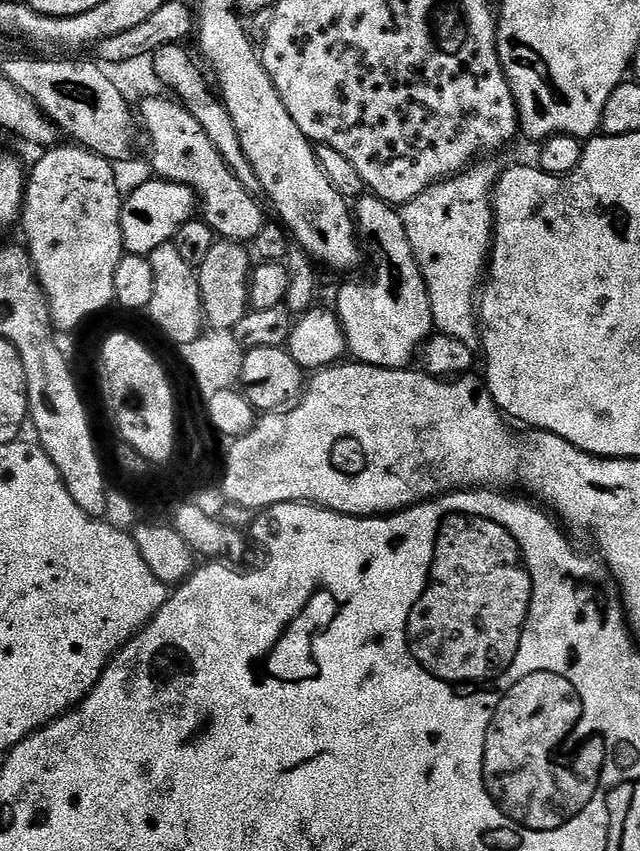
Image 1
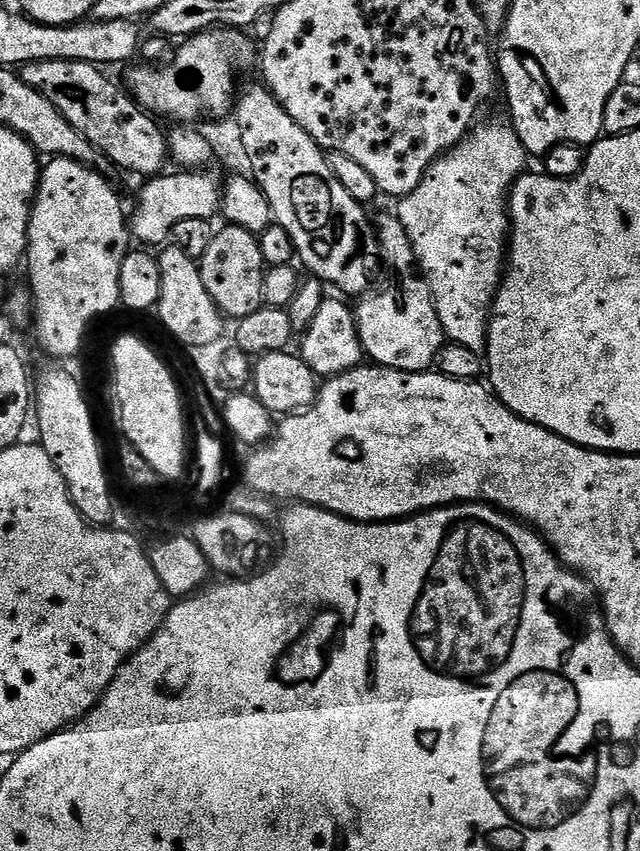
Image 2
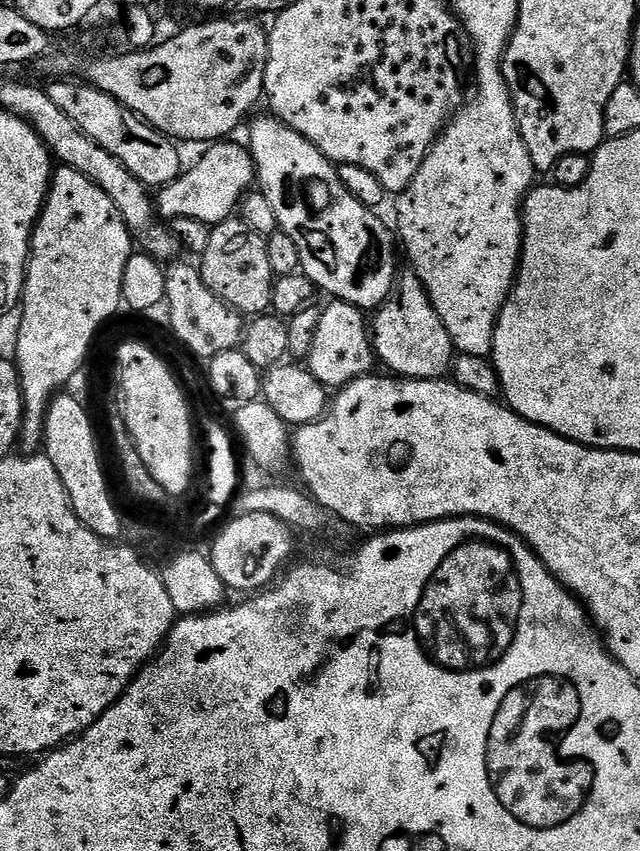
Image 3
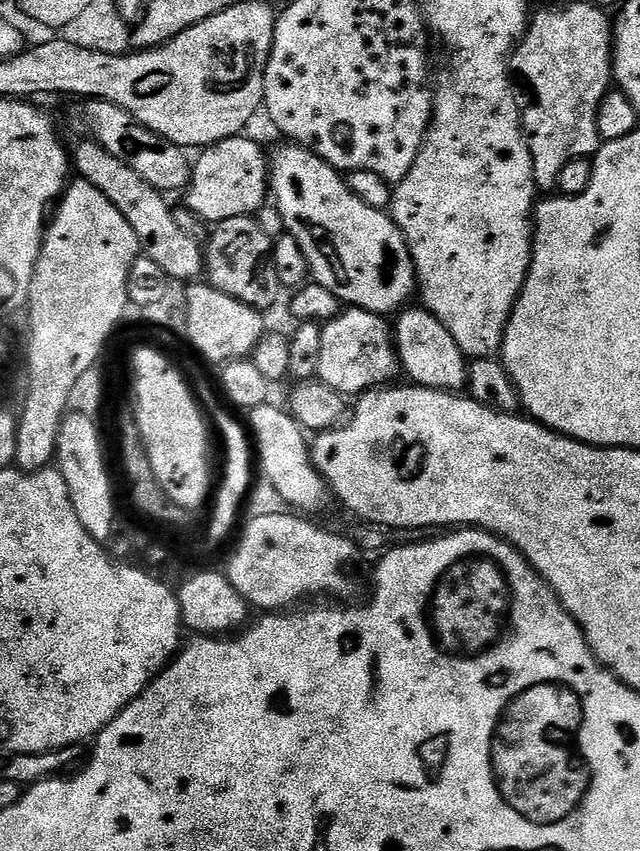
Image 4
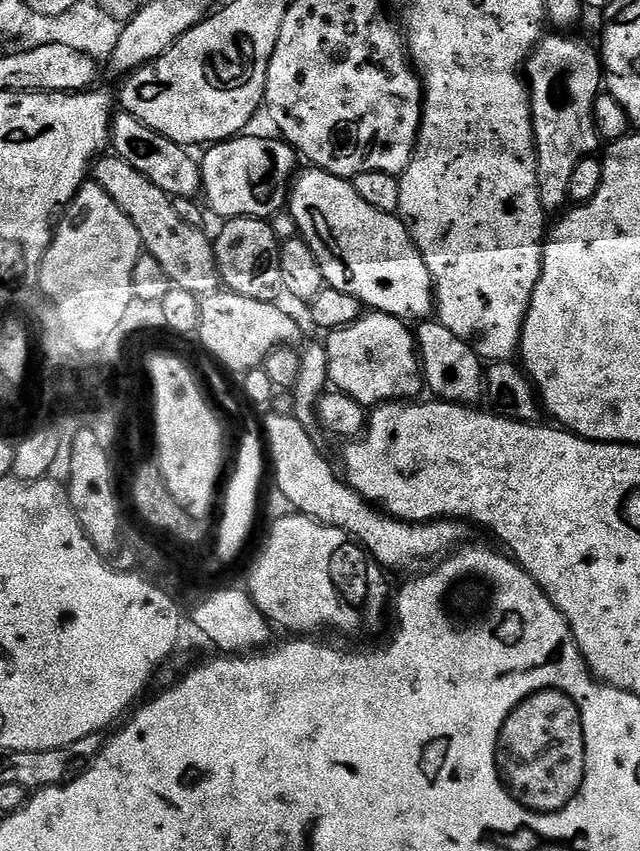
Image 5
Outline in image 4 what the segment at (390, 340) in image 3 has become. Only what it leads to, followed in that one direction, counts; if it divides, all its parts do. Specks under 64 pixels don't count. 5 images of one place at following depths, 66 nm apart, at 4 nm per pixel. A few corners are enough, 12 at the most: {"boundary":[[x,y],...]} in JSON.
{"boundary":[[423,306],[395,317],[400,368],[413,385],[459,393],[469,357]]}

